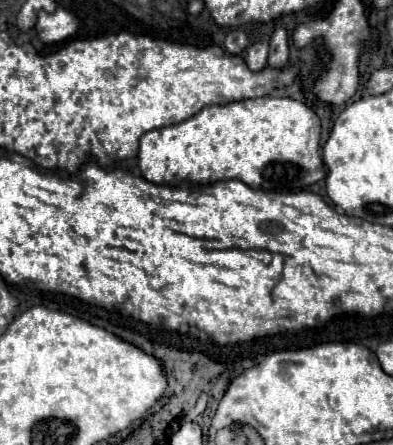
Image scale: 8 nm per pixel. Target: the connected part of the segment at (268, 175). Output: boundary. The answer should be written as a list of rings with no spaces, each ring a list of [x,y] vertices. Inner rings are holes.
[[[257,97],[225,105],[209,105],[191,119],[153,129],[139,141],[141,175],[165,187],[179,183],[207,185],[239,179],[265,191],[299,191],[325,177],[319,155],[319,117],[311,107],[289,97]]]

